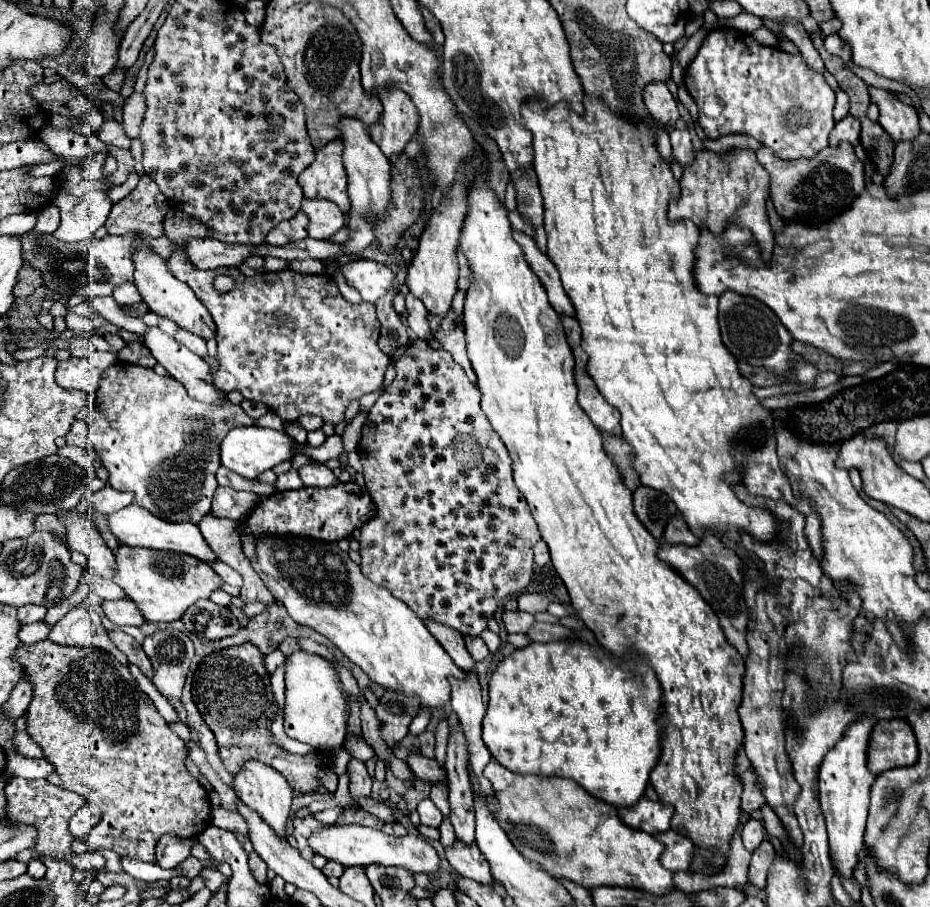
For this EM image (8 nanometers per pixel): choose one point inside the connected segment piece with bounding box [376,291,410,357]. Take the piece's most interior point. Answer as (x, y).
(393, 334)

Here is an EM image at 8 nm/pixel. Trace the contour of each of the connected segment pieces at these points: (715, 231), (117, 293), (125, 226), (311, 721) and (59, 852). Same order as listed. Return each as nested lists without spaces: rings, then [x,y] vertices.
[[[730,149],[724,153],[702,151],[696,153],[694,163],[684,169],[680,187],[682,195],[676,201],[670,201],[668,217],[670,221],[690,219],[698,229],[706,229],[712,235],[722,235],[726,225],[744,225],[752,231],[754,241],[760,249],[764,263],[770,263],[774,249],[774,231],[768,223],[766,201],[770,199],[770,177],[768,171],[758,163],[756,153],[752,149]]]
[[[122,283],[118,289],[114,289],[114,301],[118,305],[136,305],[142,303],[142,295],[134,283]]]
[[[142,173],[136,189],[122,201],[112,205],[110,217],[104,227],[110,235],[142,231],[150,237],[164,237],[162,221],[168,209],[170,205],[164,193],[160,193],[158,185],[146,173]]]
[[[296,651],[286,659],[286,705],[284,729],[288,737],[312,745],[314,749],[340,749],[348,727],[348,695],[336,677],[336,665],[324,657]]]
[[[14,777],[6,783],[6,815],[14,821],[14,823],[30,823],[36,825],[38,829],[38,841],[36,841],[36,849],[34,851],[22,851],[16,855],[18,861],[28,863],[30,859],[36,859],[40,855],[56,855],[58,859],[74,865],[80,871],[90,871],[90,869],[102,869],[102,855],[96,851],[86,851],[82,855],[74,855],[70,849],[72,843],[72,835],[68,831],[68,819],[84,805],[84,799],[78,797],[78,793],[66,791],[62,787],[56,787],[52,783],[48,783],[46,779],[38,779],[38,781],[30,781],[30,779],[20,779]]]

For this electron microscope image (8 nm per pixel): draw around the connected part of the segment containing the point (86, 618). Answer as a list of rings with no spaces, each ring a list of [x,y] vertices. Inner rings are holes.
[[[84,603],[74,605],[48,633],[48,641],[58,645],[96,647],[112,653],[120,663],[128,665],[126,655],[108,639],[100,615]]]

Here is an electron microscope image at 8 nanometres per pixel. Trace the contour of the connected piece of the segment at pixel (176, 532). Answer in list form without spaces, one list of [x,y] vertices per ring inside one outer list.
[[[128,505],[116,513],[106,515],[106,523],[108,523],[108,531],[122,543],[128,547],[146,547],[146,549],[168,549],[168,551],[180,551],[180,553],[188,553],[200,561],[214,561],[216,555],[212,553],[212,549],[208,547],[208,543],[204,541],[200,529],[192,523],[168,523],[164,519],[154,517],[152,513],[148,513],[144,507],[140,505]]]

